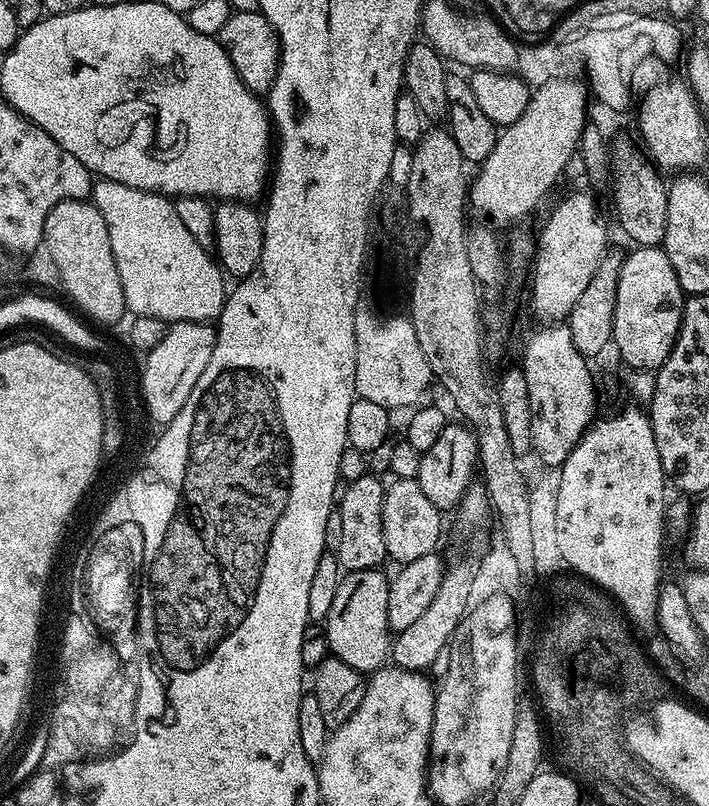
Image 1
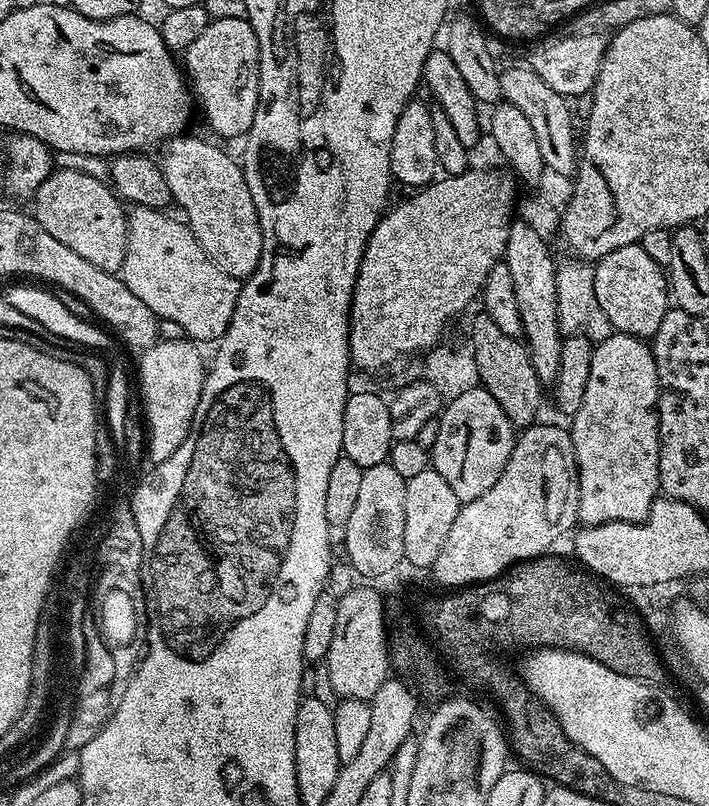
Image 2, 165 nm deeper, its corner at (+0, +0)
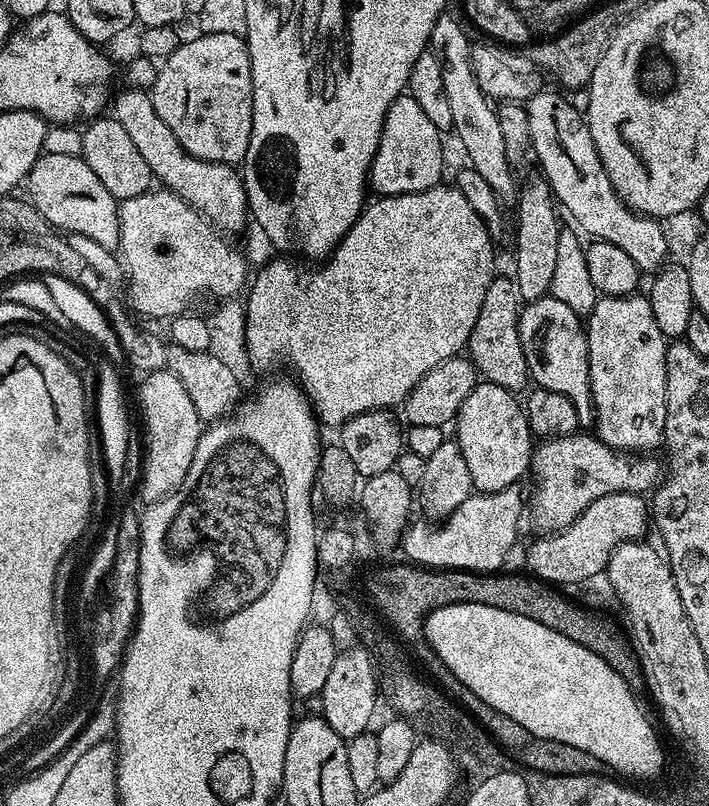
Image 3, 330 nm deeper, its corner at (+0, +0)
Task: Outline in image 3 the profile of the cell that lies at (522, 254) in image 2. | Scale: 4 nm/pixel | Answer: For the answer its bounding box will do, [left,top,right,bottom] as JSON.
[430,14,518,201]

